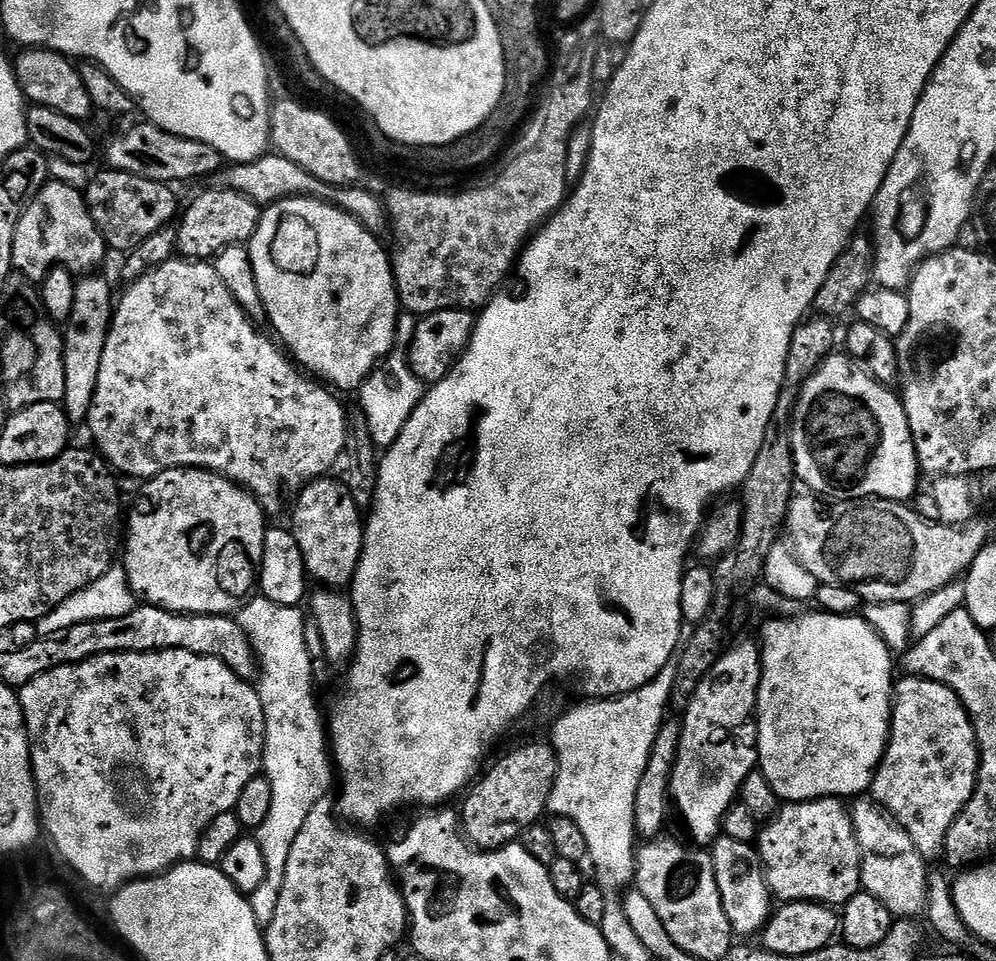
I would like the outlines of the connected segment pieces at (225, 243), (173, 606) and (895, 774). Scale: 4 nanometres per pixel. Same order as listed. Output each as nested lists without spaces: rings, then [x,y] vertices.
[[[215,191],[202,193],[185,212],[183,209],[178,224],[178,248],[185,257],[211,261],[230,245],[247,242],[256,233],[262,215],[261,205],[240,192]]]
[[[171,468],[143,485],[144,493],[136,500],[126,516],[126,543],[122,548],[122,567],[126,570],[133,593],[143,603],[165,608],[168,612],[182,612],[189,616],[232,616],[248,603],[257,591],[260,578],[260,563],[264,553],[264,539],[269,525],[264,524],[266,513],[260,501],[247,488],[235,484],[218,472],[207,472],[205,468]]]
[[[911,674],[897,679],[894,684],[894,703],[892,705],[892,734],[884,751],[882,762],[872,780],[871,799],[884,811],[896,817],[896,820],[910,834],[910,842],[924,855],[925,861],[943,857],[944,843],[950,826],[961,814],[976,789],[980,774],[980,744],[976,740],[976,731],[964,703],[950,686],[937,680],[926,680],[922,676]]]

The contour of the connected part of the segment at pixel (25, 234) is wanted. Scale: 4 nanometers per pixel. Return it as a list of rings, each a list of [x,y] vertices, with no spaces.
[[[53,179],[30,202],[14,234],[13,269],[33,282],[42,282],[54,268],[61,266],[73,274],[92,274],[107,256],[108,244],[88,209],[83,191],[72,184]]]

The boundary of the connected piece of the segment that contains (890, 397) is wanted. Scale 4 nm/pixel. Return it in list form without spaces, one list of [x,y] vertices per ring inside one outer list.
[[[832,354],[828,356],[826,360],[821,362],[820,367],[817,369],[815,373],[813,373],[811,379],[807,381],[802,386],[802,389],[799,391],[798,394],[798,403],[796,406],[796,411],[794,413],[794,420],[795,420],[795,428],[792,434],[792,449],[794,450],[794,462],[796,463],[796,474],[801,485],[805,484],[805,489],[811,490],[813,493],[819,494],[821,497],[824,498],[835,498],[836,500],[866,500],[869,498],[875,498],[878,500],[899,500],[901,502],[908,502],[911,501],[911,496],[916,492],[916,483],[919,480],[922,480],[922,473],[920,470],[920,463],[918,462],[918,458],[916,457],[916,447],[914,446],[914,442],[912,441],[912,431],[910,430],[910,426],[908,425],[908,419],[906,418],[906,410],[904,409],[904,405],[902,403],[901,397],[899,395],[896,396],[892,393],[893,389],[889,387],[887,384],[879,384],[871,374],[869,374],[867,368],[864,367],[863,364],[856,363],[855,360],[852,359],[851,356],[847,354]]]

